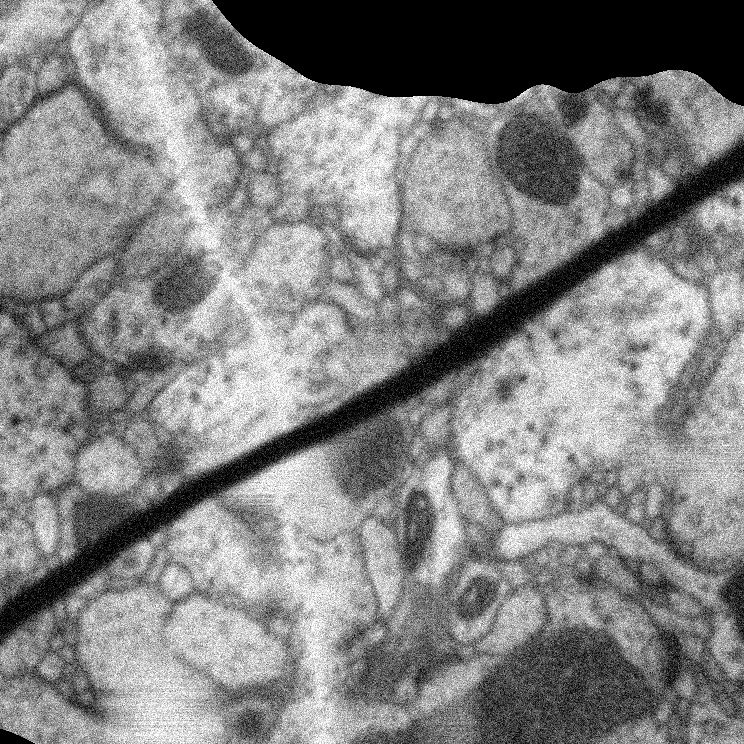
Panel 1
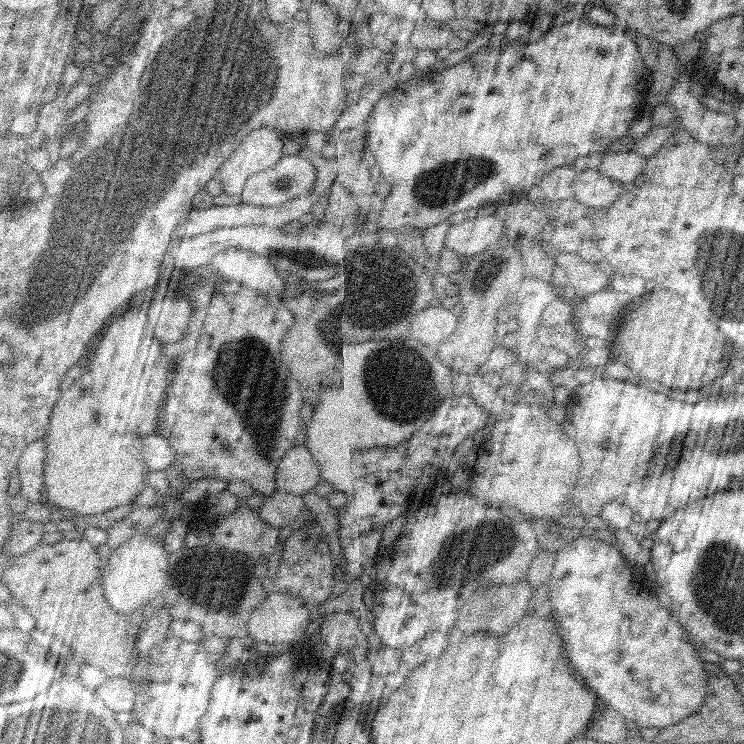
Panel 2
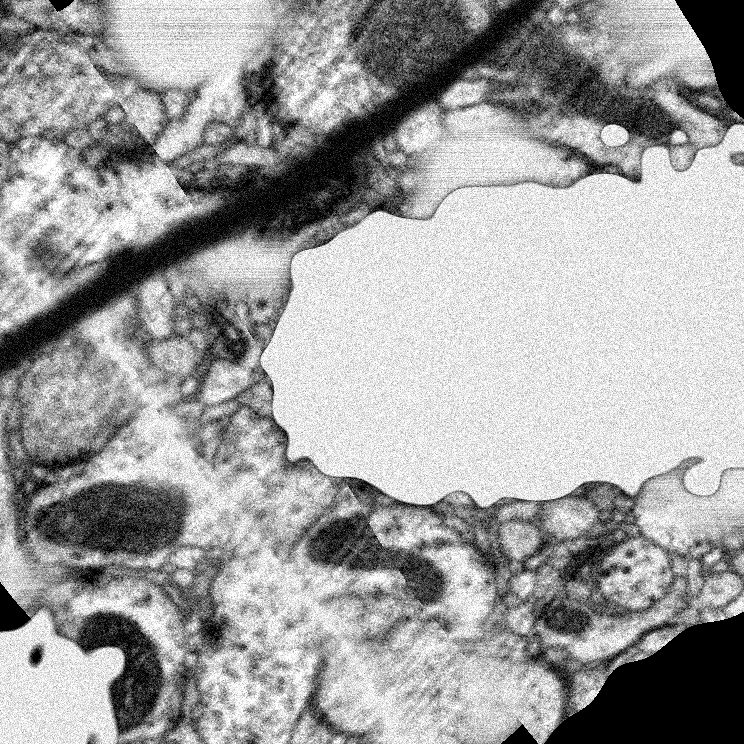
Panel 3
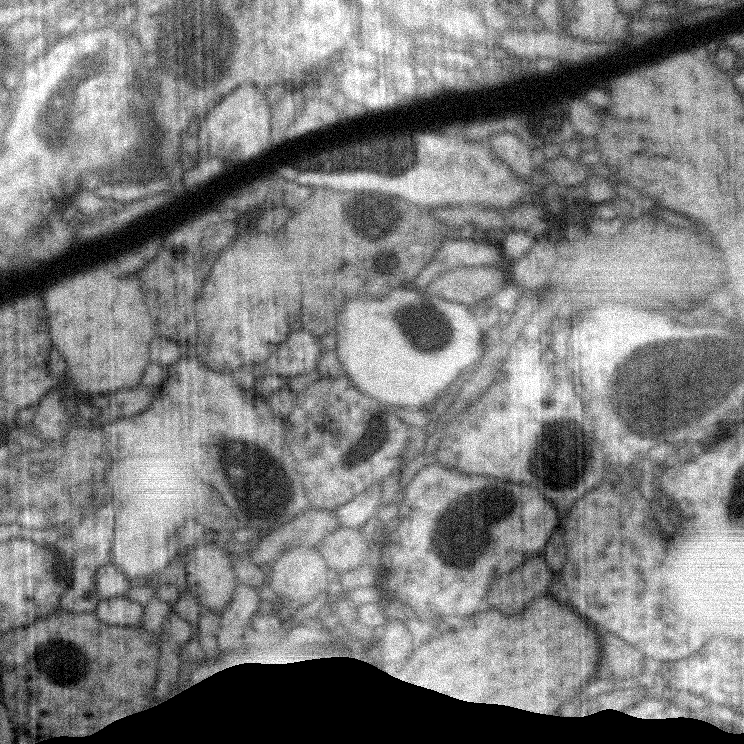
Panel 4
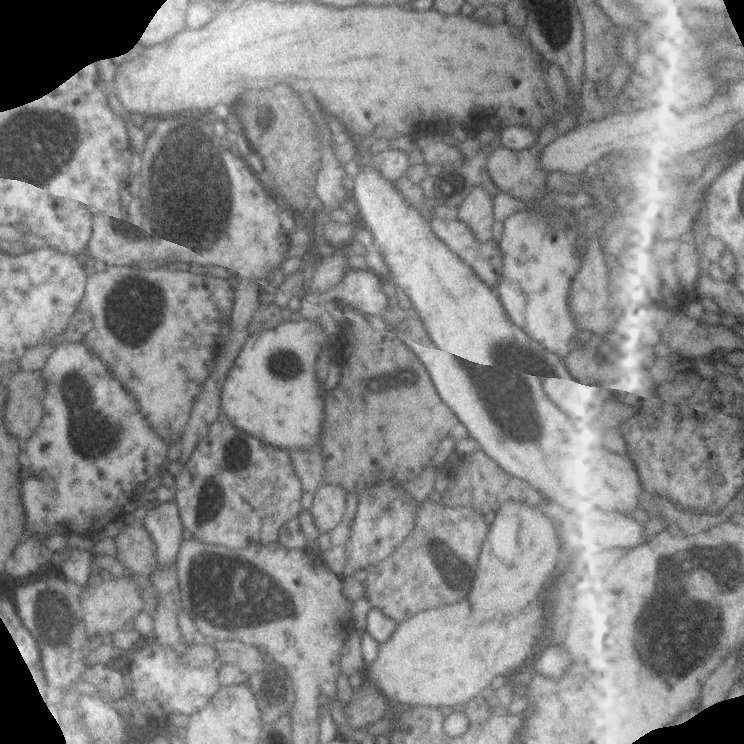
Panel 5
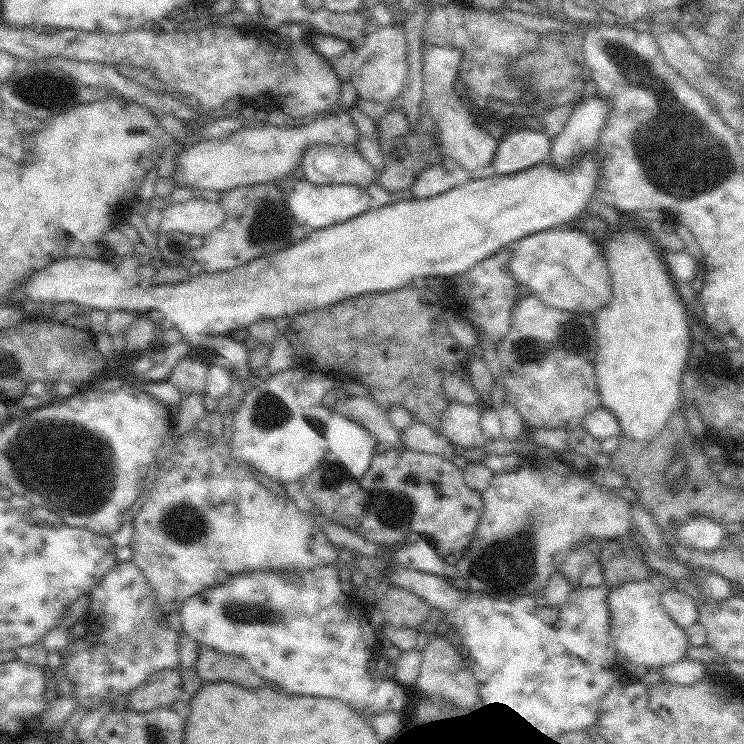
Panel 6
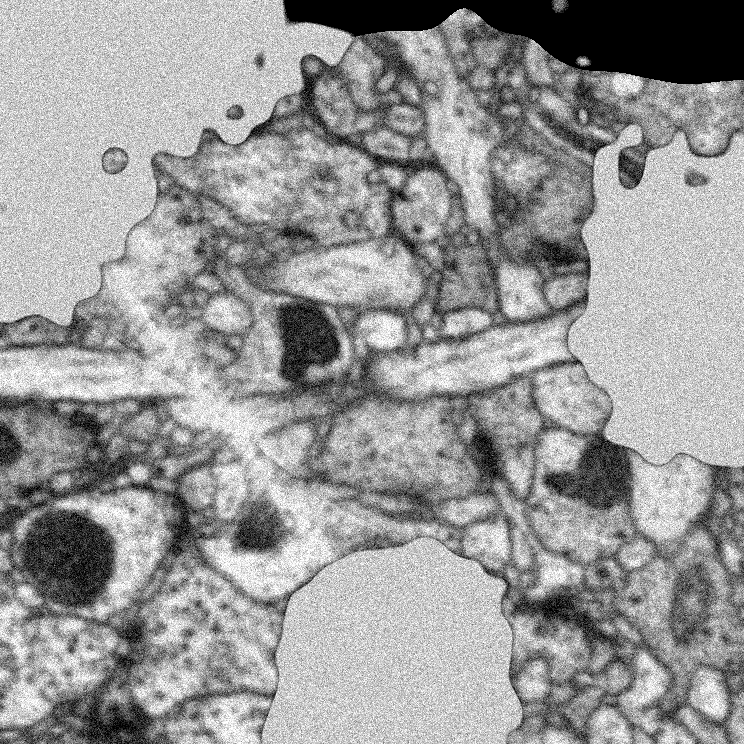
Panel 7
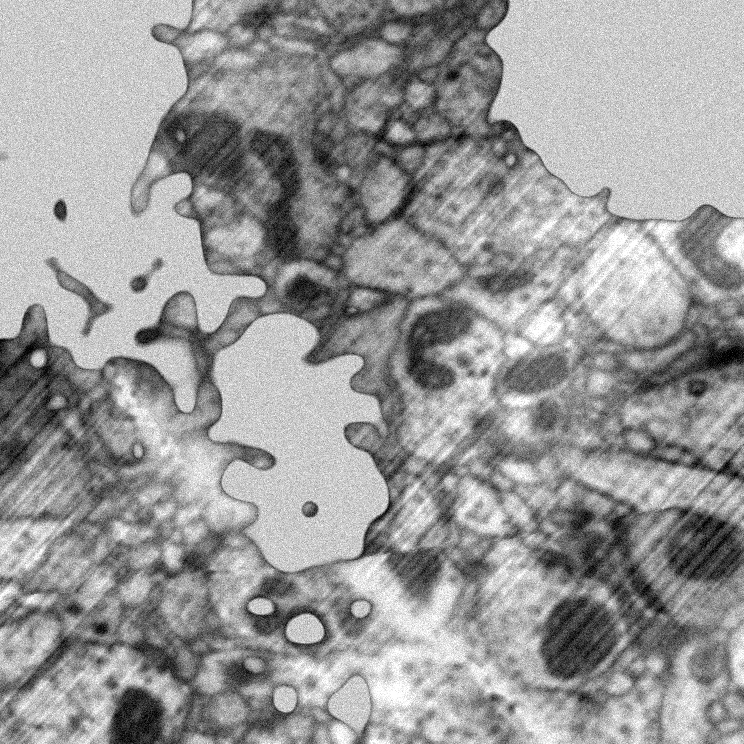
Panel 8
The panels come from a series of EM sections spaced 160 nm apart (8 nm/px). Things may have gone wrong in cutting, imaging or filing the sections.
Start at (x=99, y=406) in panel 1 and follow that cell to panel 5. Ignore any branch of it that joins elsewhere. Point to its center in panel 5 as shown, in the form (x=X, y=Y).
(x=134, y=549)

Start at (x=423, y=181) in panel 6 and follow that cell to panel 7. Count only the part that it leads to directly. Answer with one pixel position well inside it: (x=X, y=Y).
(x=459, y=324)

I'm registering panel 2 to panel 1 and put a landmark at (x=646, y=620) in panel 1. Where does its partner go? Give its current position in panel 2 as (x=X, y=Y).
(x=316, y=21)

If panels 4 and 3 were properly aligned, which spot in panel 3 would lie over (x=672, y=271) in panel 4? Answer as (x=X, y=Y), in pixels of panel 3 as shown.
(x=67, y=425)

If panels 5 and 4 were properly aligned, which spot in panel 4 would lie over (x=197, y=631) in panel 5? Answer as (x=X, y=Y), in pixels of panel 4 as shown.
(x=235, y=537)

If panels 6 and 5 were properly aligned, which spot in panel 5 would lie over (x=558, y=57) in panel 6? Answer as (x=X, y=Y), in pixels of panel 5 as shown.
(x=714, y=489)

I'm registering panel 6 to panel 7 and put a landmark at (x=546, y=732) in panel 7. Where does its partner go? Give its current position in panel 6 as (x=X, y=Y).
(x=579, y=620)

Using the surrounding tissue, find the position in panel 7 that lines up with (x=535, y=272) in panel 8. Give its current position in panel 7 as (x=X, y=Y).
(x=250, y=254)

